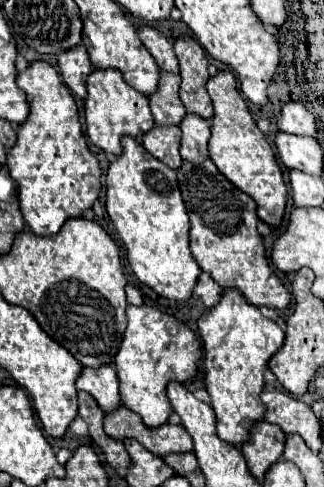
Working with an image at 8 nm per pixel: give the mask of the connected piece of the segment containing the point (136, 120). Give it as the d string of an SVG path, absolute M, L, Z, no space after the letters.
M108 69L108 71L94 71L88 77L88 99L84 105L84 117L86 117L86 133L90 141L104 149L106 153L112 153L116 157L122 155L122 137L130 135L134 139L140 139L150 131L156 123L150 113L150 101L146 95L134 91L124 79L120 71Z

